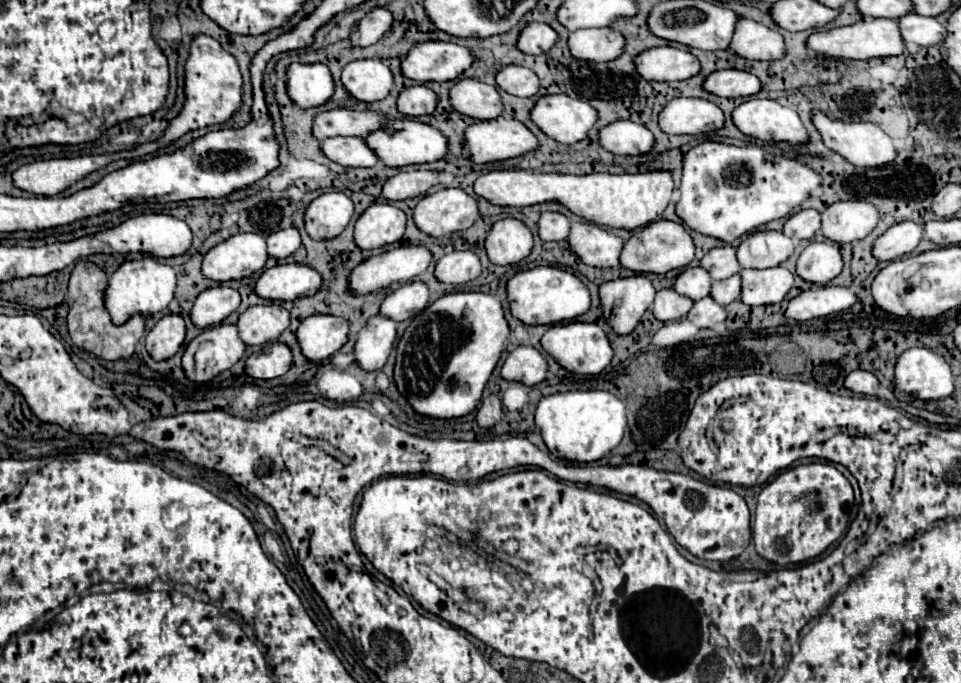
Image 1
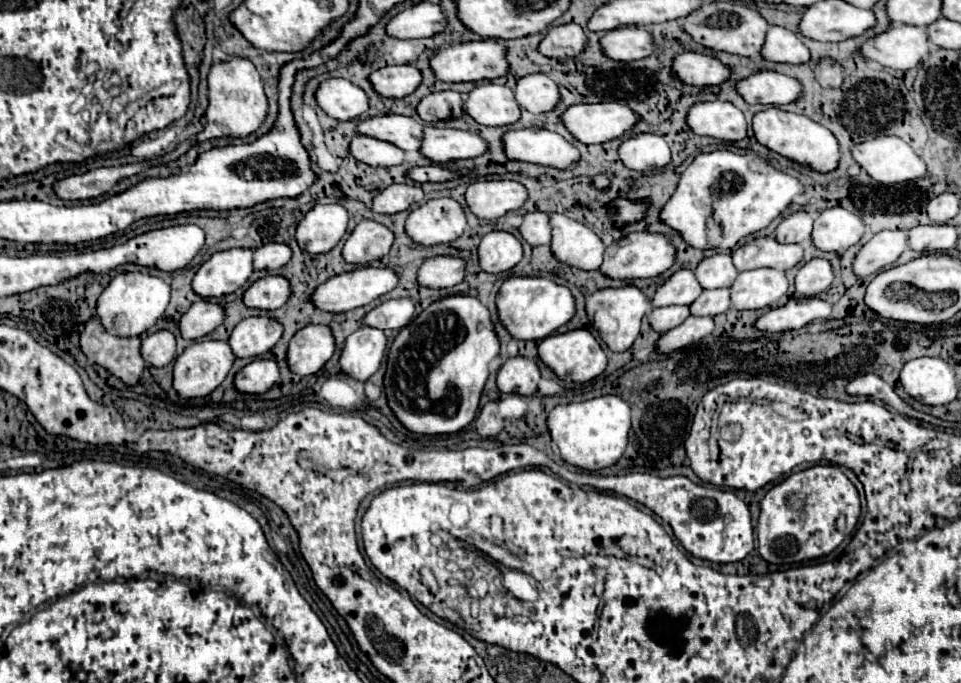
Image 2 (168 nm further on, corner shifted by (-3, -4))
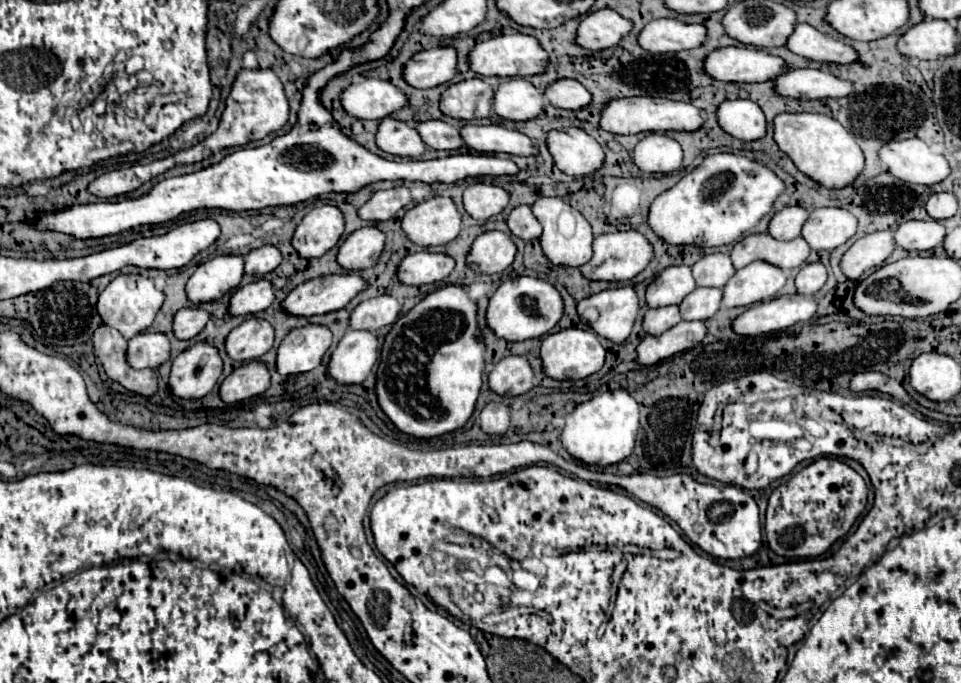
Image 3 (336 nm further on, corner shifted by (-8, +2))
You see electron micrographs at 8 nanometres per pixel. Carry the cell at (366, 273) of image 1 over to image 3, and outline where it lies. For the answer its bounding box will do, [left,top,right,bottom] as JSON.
[282,274,364,316]

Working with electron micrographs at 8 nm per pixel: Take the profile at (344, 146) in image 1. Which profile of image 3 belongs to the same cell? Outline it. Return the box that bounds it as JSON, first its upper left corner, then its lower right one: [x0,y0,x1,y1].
[376,118,428,158]

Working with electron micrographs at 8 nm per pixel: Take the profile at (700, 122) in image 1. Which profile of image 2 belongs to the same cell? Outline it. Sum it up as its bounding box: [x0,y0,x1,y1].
[685,102,747,140]

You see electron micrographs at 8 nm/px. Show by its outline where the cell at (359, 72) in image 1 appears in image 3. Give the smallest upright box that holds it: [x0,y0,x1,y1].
[404,46,458,88]

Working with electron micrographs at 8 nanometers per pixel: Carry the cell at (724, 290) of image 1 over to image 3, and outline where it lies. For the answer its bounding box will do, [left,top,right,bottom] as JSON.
[680,288,720,320]

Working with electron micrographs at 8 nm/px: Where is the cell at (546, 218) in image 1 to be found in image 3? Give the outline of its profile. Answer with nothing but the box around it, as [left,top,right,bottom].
[506,206,540,240]

